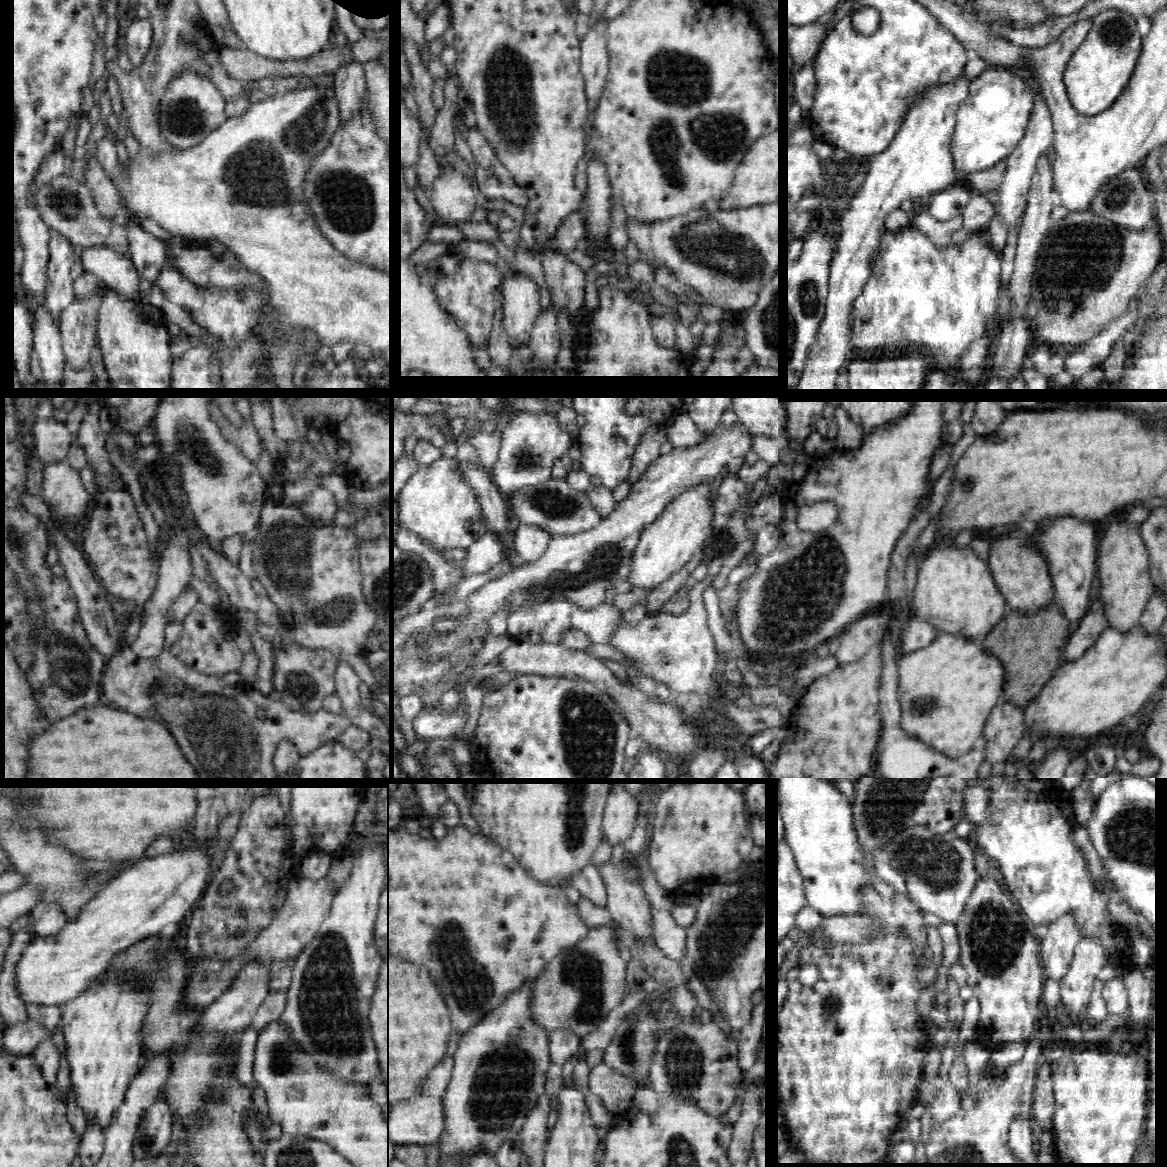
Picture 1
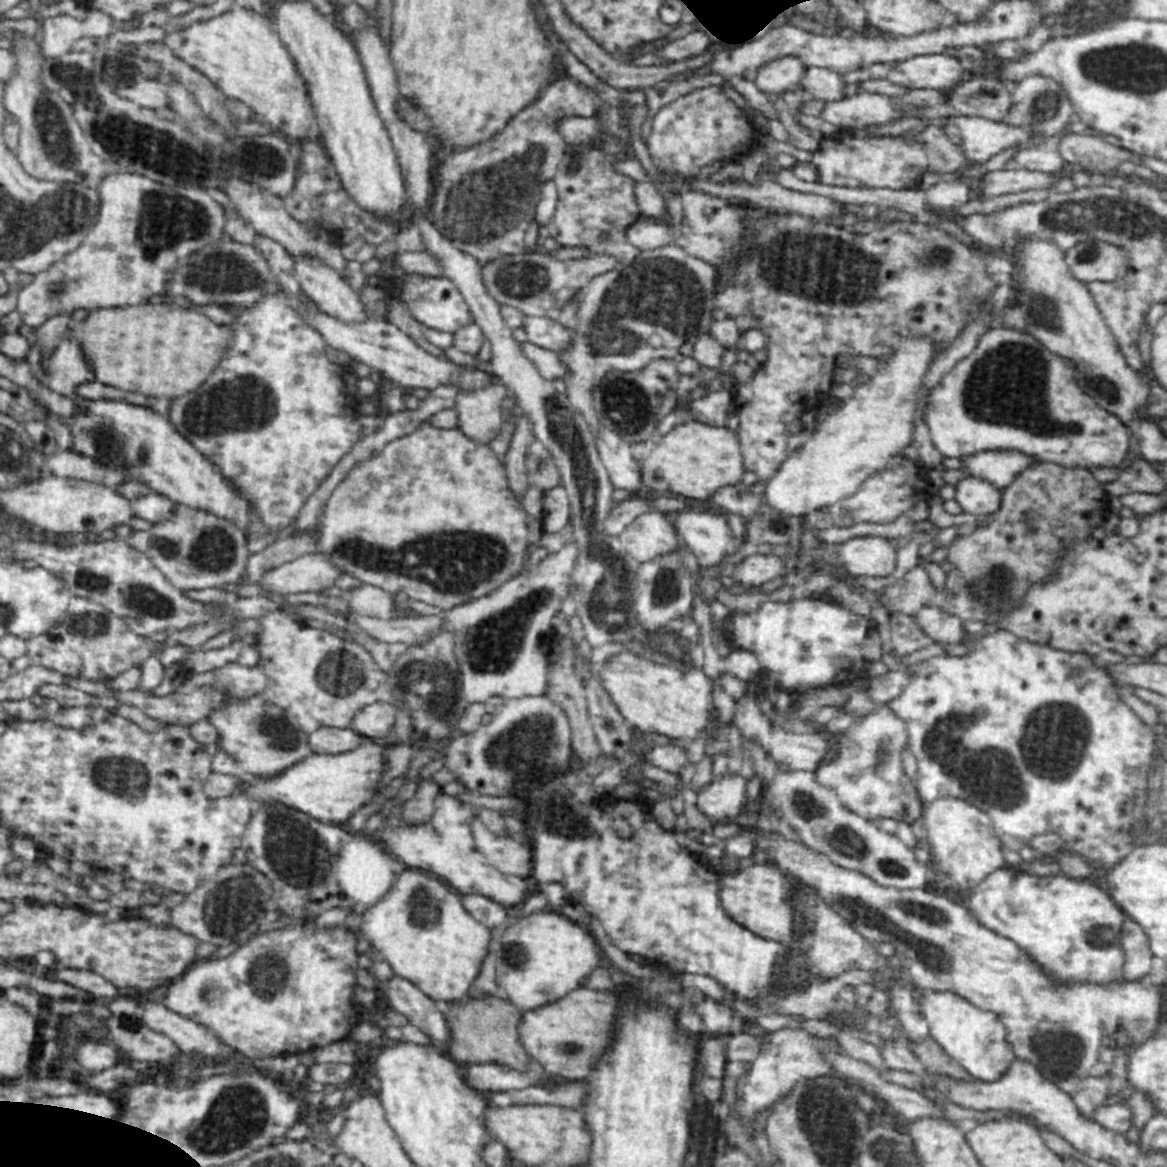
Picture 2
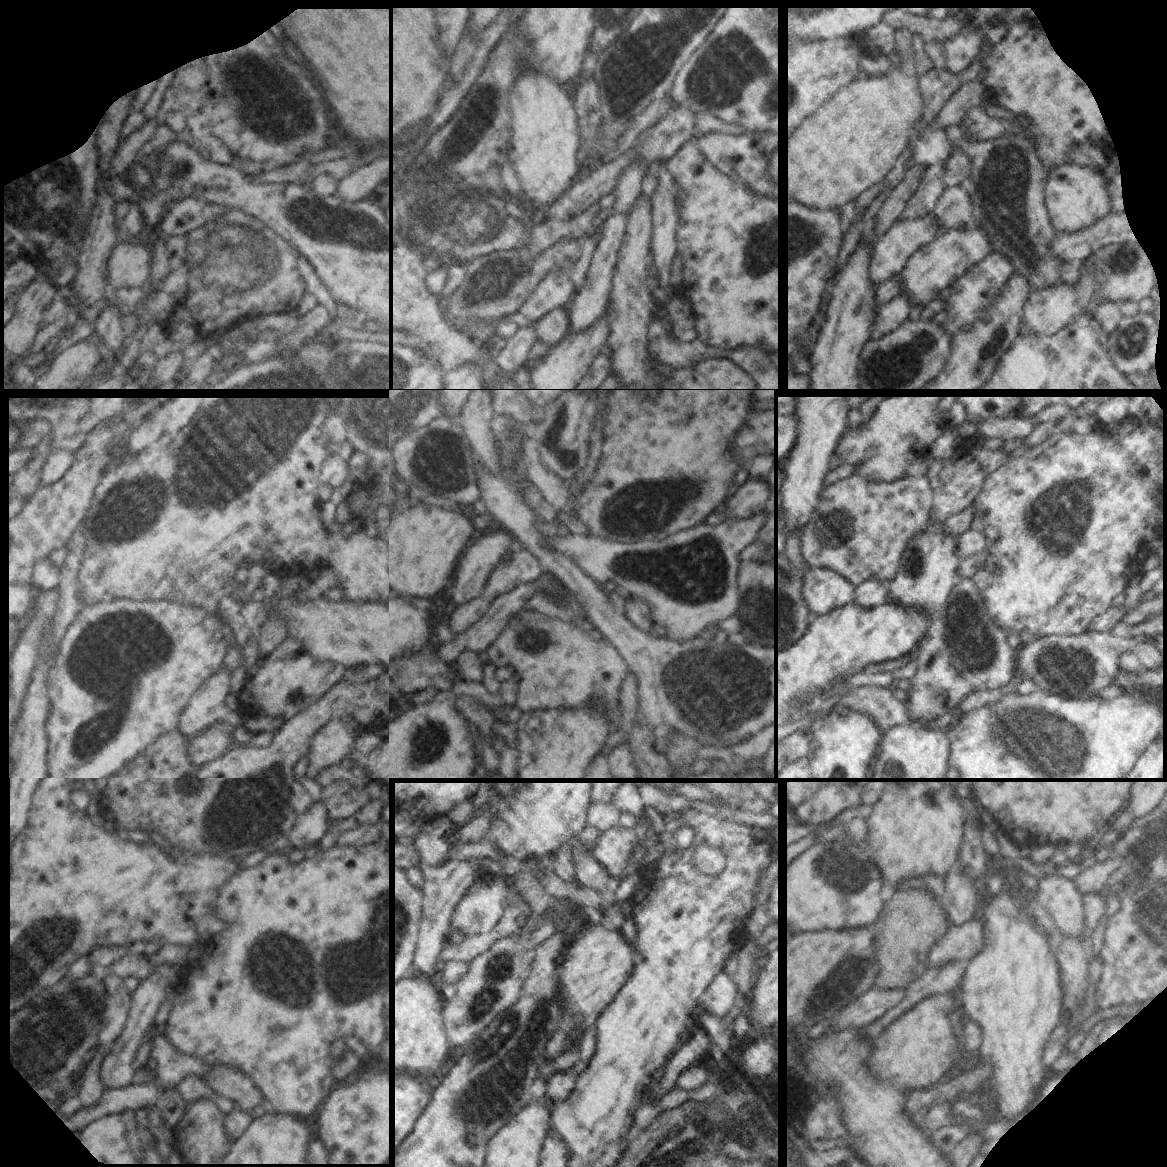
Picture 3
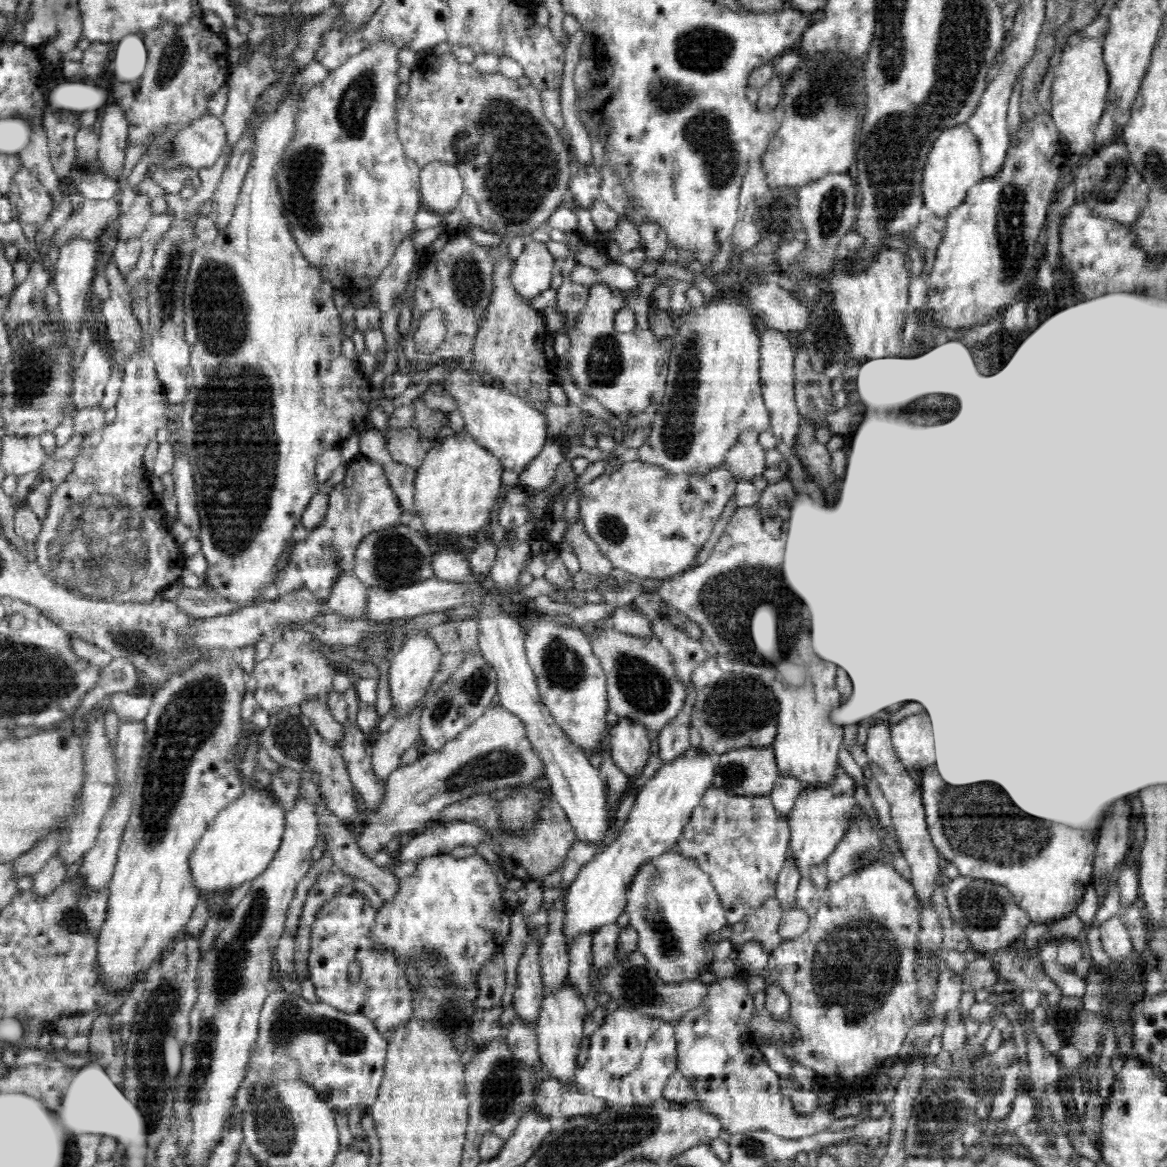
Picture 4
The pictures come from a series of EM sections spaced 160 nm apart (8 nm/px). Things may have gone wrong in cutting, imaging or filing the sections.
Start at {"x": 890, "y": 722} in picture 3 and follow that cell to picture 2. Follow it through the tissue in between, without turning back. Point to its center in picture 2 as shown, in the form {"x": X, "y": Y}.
{"x": 419, "y": 809}

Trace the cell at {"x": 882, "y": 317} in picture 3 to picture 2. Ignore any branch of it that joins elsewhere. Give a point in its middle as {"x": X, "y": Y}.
{"x": 155, "y": 509}

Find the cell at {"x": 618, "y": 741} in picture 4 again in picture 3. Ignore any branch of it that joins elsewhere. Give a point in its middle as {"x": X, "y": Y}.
{"x": 752, "y": 498}

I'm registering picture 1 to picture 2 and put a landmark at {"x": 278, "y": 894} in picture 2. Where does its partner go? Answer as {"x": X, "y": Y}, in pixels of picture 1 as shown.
{"x": 924, "y": 835}

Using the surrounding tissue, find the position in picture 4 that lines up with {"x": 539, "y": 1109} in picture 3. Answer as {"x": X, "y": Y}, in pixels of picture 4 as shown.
{"x": 940, "y": 200}

